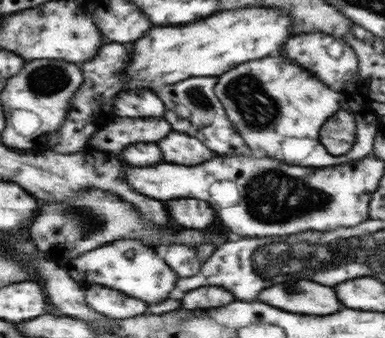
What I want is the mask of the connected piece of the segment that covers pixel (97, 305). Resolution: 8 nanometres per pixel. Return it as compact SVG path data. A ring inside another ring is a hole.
M86 291L86 303L112 319L128 319L146 313L150 305L142 303L140 299L122 295L118 291Z

